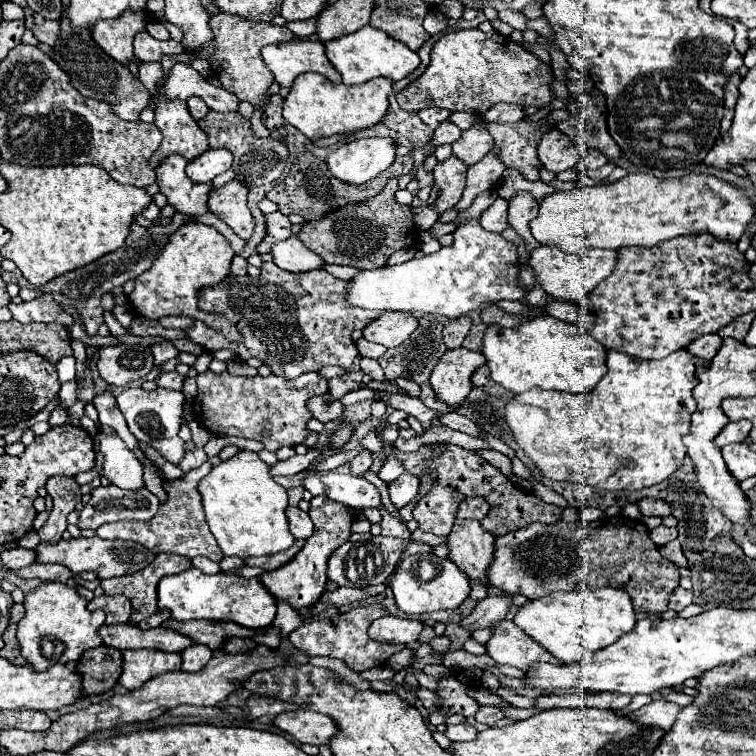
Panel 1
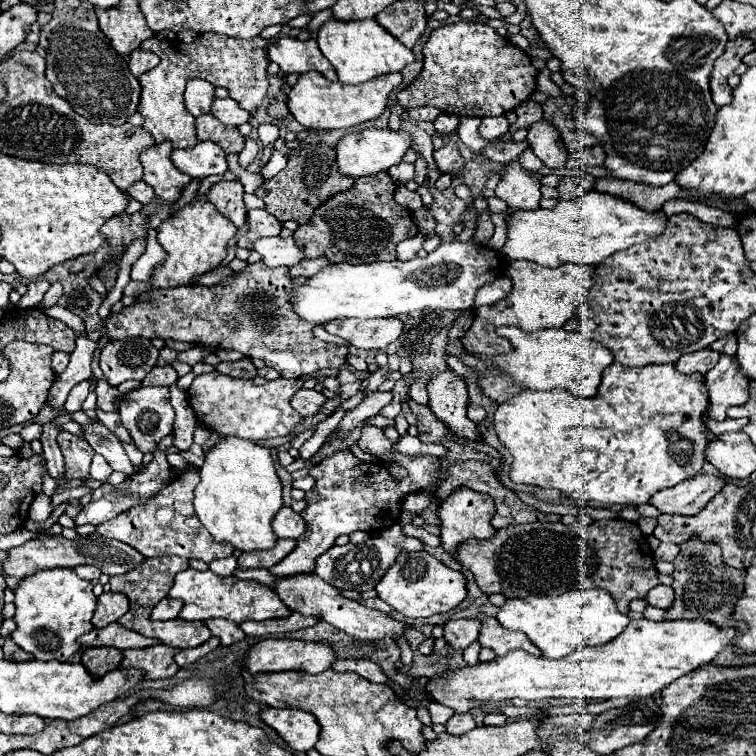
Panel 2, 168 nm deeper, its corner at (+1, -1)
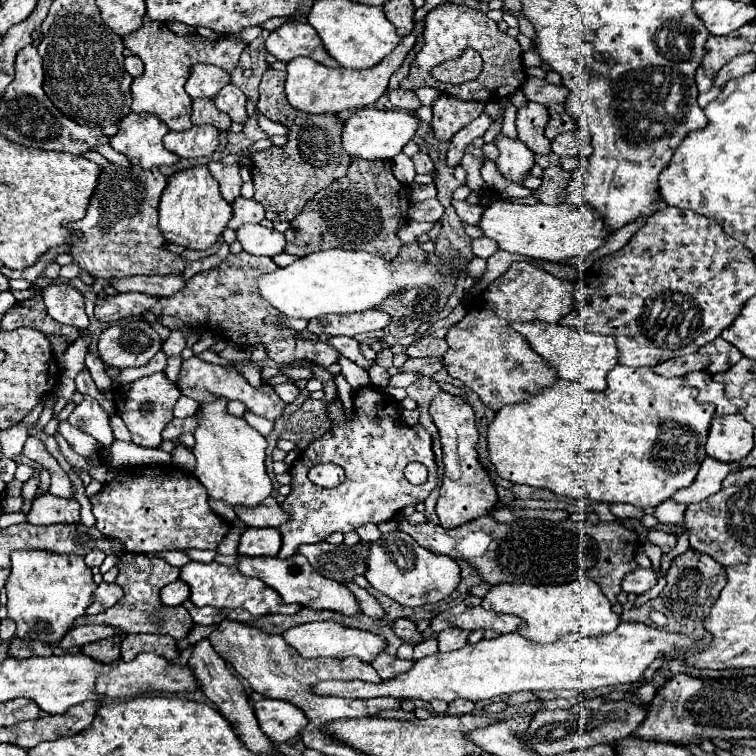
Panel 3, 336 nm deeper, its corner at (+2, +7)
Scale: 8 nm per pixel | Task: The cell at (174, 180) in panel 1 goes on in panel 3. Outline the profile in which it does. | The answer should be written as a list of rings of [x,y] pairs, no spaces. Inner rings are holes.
[[[128,114],[122,122],[120,122],[120,130],[116,136],[112,136],[112,148],[122,152],[124,156],[128,156],[128,160],[132,164],[140,164],[140,168],[160,168],[160,166],[172,166],[180,160],[180,156],[168,152],[162,144],[162,138],[168,134],[168,126],[164,122],[160,122],[156,116],[150,114]]]

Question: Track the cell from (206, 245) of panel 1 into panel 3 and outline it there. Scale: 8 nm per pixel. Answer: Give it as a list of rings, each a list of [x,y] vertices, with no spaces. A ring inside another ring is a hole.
[[[194,166],[168,178],[168,186],[160,198],[158,228],[170,244],[184,246],[186,250],[208,250],[224,232],[230,218],[232,206],[220,196],[218,182],[210,176],[206,166]]]

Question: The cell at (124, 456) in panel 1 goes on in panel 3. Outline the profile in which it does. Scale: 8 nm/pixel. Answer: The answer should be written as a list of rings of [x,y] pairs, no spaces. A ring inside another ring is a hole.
[[[84,396],[84,402],[80,402],[74,412],[68,416],[68,422],[76,428],[80,428],[82,432],[94,436],[104,448],[112,446],[112,442],[116,440],[110,428],[110,418],[106,416],[106,412],[100,408],[98,400]]]

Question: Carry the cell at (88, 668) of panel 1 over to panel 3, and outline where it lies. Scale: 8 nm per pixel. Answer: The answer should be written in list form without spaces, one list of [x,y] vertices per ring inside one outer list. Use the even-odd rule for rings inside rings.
[[[112,636],[112,638],[106,638],[106,640],[84,644],[82,646],[82,652],[86,656],[94,658],[96,662],[110,664],[110,662],[114,662],[114,660],[120,658],[120,642],[122,642],[120,636]]]

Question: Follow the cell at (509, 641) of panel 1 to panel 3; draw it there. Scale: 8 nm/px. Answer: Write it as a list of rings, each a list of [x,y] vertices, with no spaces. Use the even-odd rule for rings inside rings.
[[[468,596],[448,612],[442,612],[436,618],[432,618],[430,628],[434,632],[440,632],[448,626],[458,626],[464,630],[496,630],[498,634],[510,634],[518,632],[518,628],[524,624],[518,616],[496,614],[484,610],[480,604],[482,604],[480,598]]]

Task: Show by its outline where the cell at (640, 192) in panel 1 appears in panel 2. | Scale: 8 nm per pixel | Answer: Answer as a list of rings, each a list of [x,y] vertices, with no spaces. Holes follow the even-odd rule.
[[[591,190],[583,198],[557,202],[551,210],[537,208],[509,214],[507,242],[501,248],[501,254],[505,260],[529,260],[547,268],[557,268],[567,262],[597,266],[607,256],[661,234],[665,220],[663,212],[645,212],[627,200]]]

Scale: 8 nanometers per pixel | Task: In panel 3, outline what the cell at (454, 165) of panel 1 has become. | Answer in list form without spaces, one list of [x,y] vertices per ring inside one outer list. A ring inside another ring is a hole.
[[[440,96],[434,106],[432,130],[438,142],[450,142],[452,136],[470,124],[476,116],[482,114],[484,104],[480,102],[464,102],[452,96]]]

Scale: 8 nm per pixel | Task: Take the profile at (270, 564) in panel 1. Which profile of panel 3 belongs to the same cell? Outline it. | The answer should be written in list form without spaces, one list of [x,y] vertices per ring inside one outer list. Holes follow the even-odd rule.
[[[248,528],[238,546],[240,556],[276,556],[282,546],[282,536],[276,528]]]

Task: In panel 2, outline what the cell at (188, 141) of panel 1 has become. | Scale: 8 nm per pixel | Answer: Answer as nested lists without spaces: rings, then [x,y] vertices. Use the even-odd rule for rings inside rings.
[[[205,32],[199,34],[199,38],[193,44],[183,44],[181,40],[161,40],[157,36],[151,36],[145,40],[139,48],[153,52],[159,56],[159,66],[145,72],[139,78],[141,84],[141,102],[137,106],[137,112],[145,118],[141,124],[143,130],[147,130],[155,142],[171,140],[173,148],[193,148],[197,144],[195,136],[195,120],[185,110],[183,92],[185,84],[191,78],[203,78],[215,86],[223,86],[231,92],[231,96],[247,110],[255,112],[263,102],[267,94],[267,60],[265,60],[265,48],[267,40],[261,36],[251,40],[241,38],[229,38],[223,34]]]

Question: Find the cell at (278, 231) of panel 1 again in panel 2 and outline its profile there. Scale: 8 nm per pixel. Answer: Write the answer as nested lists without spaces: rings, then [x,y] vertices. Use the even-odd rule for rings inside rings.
[[[249,210],[247,212],[247,232],[239,238],[239,246],[251,250],[253,240],[263,236],[277,236],[281,232],[281,224],[275,216],[265,210]]]

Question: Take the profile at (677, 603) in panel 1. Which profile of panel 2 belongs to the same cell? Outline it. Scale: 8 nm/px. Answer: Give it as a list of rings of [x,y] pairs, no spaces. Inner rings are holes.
[[[657,584],[655,588],[651,588],[647,592],[645,602],[651,604],[651,606],[657,606],[657,608],[669,608],[669,604],[673,602],[673,588]]]

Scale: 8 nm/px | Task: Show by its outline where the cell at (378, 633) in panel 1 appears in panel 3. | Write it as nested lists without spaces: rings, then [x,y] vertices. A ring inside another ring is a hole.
[[[294,554],[292,558],[266,558],[266,556],[256,556],[256,558],[248,558],[248,556],[240,556],[238,562],[238,570],[244,576],[252,576],[252,578],[260,578],[264,584],[268,584],[270,588],[274,588],[284,602],[292,604],[300,604],[304,608],[312,608],[312,610],[332,610],[332,612],[340,612],[344,616],[358,616],[362,614],[360,602],[354,598],[354,594],[340,582],[336,580],[328,580],[324,576],[320,576],[304,556]]]

